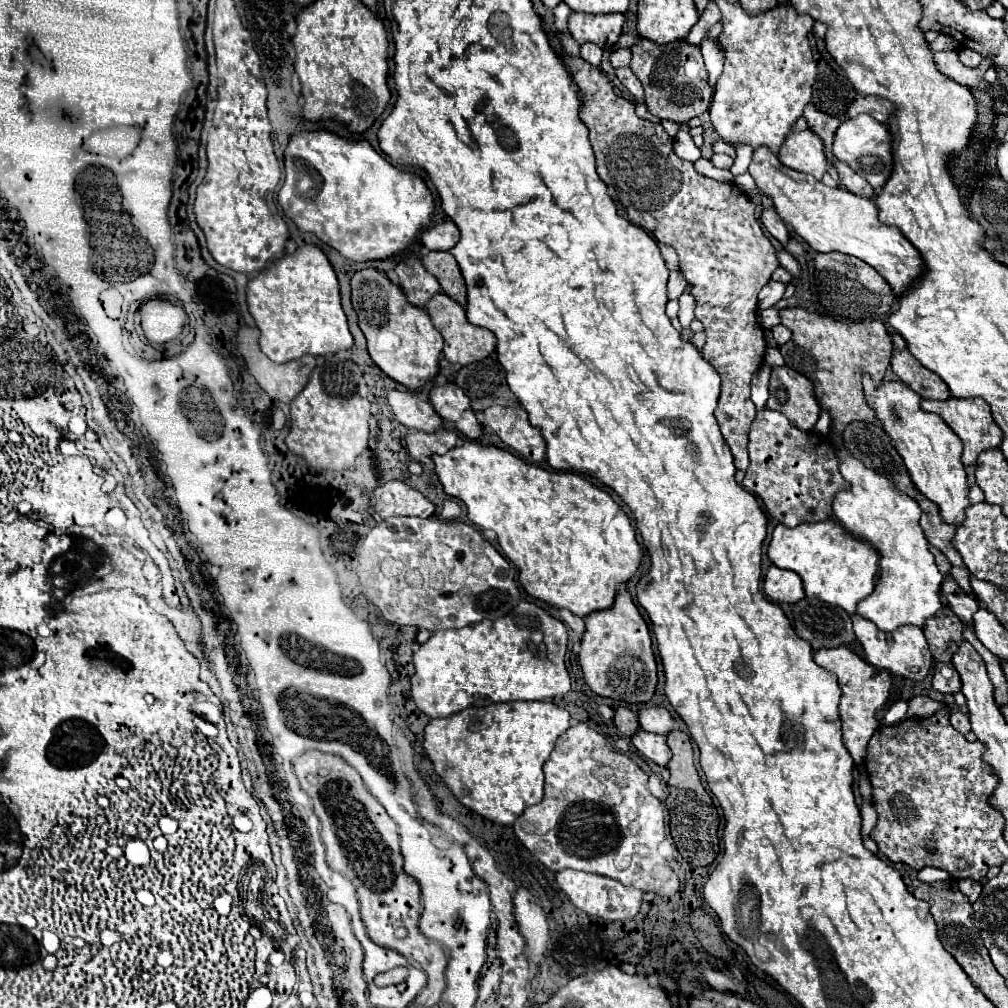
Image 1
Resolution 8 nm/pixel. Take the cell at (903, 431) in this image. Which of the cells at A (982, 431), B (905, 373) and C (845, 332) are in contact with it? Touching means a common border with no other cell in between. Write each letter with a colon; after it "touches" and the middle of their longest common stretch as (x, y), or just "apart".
A: touches (950, 429)
B: touches (912, 388)
C: touches (864, 394)

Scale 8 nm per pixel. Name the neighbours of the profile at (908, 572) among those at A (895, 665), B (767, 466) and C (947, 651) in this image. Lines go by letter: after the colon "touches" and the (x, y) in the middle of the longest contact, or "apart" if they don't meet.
A: touches (886, 631)
B: touches (840, 473)
C: touches (932, 618)

